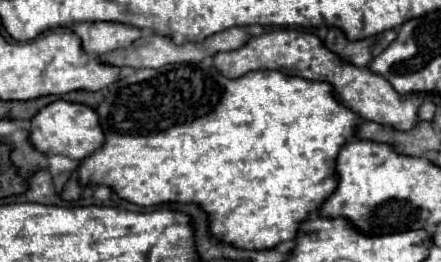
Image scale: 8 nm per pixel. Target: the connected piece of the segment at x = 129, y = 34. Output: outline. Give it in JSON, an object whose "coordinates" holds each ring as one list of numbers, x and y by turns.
{"coordinates":[[84,22,84,24,76,24,72,32,80,36,82,50,86,54,94,52,94,56,118,50,118,48,126,48,142,34,138,28,116,24,116,22]]}

